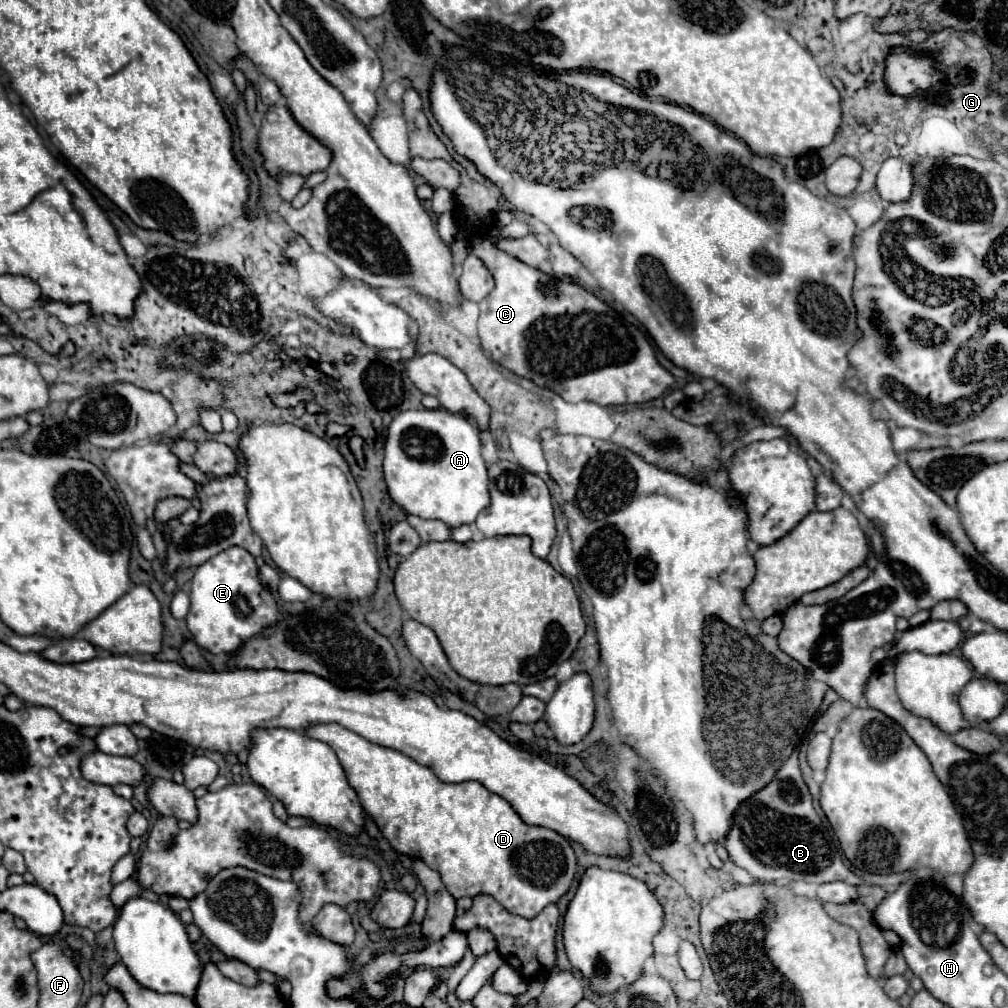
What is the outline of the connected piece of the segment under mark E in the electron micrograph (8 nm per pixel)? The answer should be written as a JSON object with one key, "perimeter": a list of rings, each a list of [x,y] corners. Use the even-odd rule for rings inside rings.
{"perimeter":[[[229,547],[197,567],[191,581],[191,609],[187,627],[195,643],[217,655],[237,653],[259,629],[279,621],[279,607],[271,591],[259,581],[259,571],[253,555],[243,547]]]}

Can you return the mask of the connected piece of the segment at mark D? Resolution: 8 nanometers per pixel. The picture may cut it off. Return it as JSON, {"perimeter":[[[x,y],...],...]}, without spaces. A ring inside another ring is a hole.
{"perimeter":[[[335,723],[313,725],[305,733],[331,745],[331,749],[337,753],[347,773],[349,785],[357,791],[365,813],[375,821],[389,845],[403,855],[413,859],[421,857],[427,865],[435,867],[441,875],[441,881],[447,885],[447,891],[455,899],[465,895],[491,895],[509,913],[531,919],[539,915],[549,903],[557,903],[571,889],[571,883],[577,875],[577,859],[569,839],[555,833],[553,829],[523,823],[503,797],[491,793],[481,783],[443,783],[429,767],[415,763],[395,749],[373,745],[365,737]]]}

